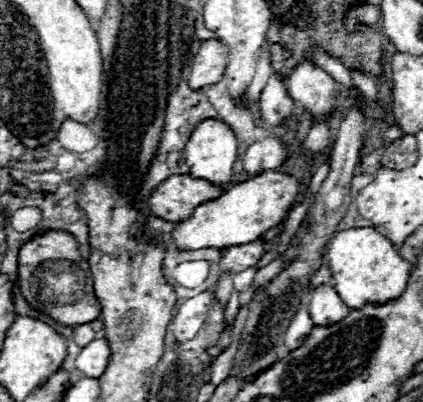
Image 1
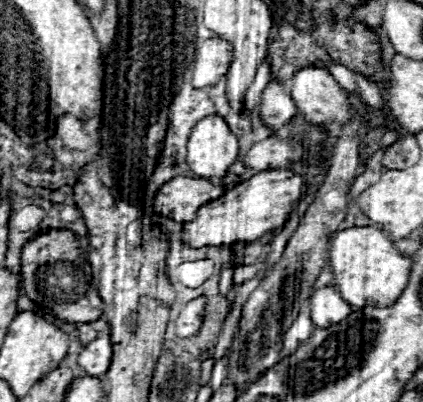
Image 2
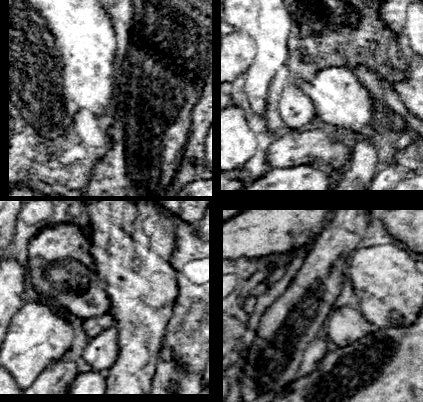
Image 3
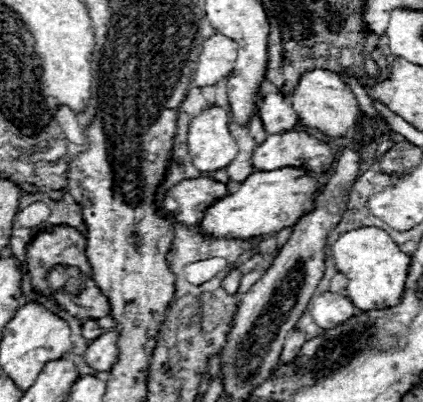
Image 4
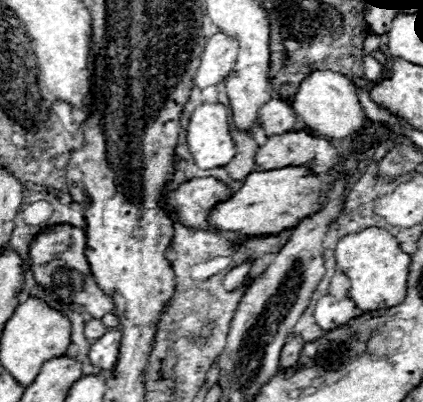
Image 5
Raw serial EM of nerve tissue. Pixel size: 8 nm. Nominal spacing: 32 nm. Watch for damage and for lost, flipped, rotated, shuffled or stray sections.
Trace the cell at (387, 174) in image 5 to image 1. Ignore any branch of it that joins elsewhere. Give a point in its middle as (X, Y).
(399, 155)

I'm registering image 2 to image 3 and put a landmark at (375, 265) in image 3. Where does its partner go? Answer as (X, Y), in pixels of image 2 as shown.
(356, 247)

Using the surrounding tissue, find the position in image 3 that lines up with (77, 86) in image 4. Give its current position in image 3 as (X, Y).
(96, 85)

